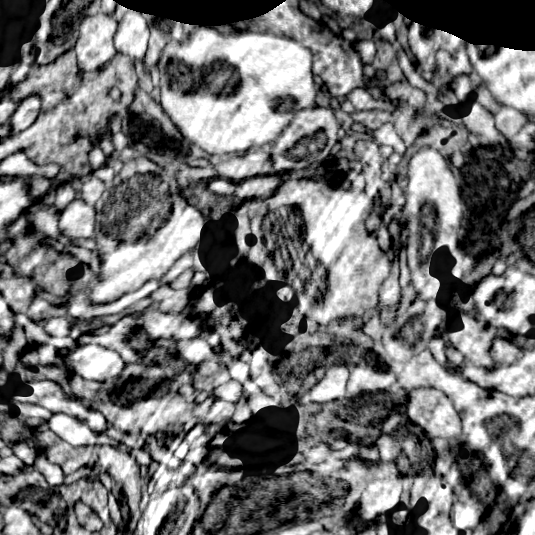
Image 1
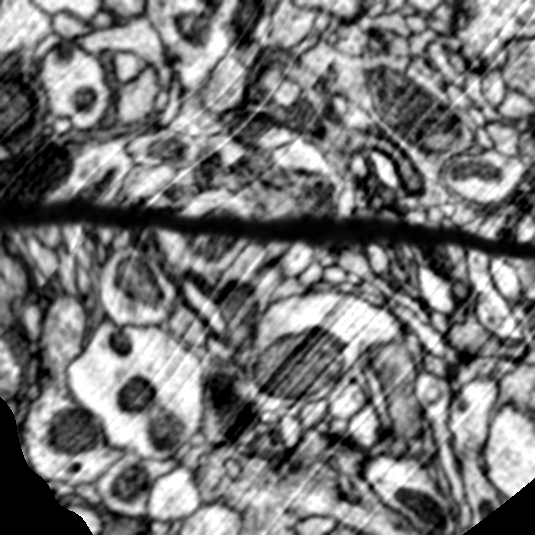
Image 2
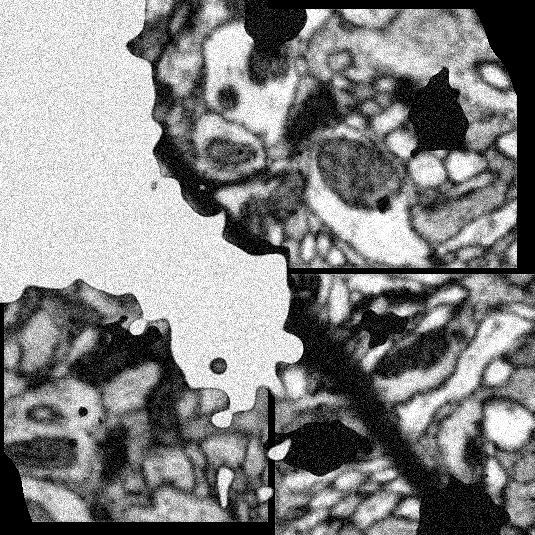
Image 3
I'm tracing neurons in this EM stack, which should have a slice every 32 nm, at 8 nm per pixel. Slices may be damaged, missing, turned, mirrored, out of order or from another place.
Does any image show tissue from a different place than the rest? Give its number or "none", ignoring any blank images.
none

